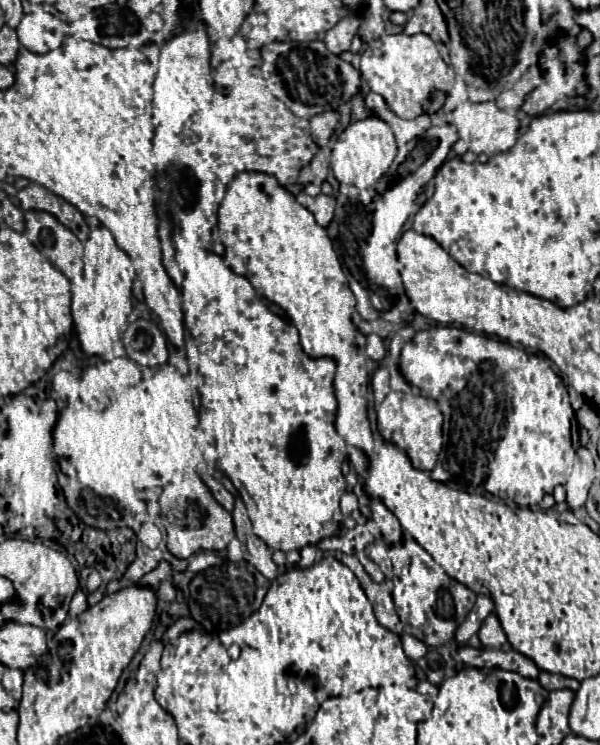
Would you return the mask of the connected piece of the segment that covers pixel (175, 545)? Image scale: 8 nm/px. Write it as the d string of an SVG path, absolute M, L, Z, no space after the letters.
M188 474L182 484L170 484L158 494L160 520L166 530L166 546L178 558L190 558L198 552L216 552L230 544L234 534L234 522L230 512L226 512L208 492L202 474Z

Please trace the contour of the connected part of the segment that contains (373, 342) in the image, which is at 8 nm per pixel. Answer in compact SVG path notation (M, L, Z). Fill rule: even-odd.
M370 334L366 338L366 344L364 344L364 354L370 360L382 360L388 354L388 348L386 348L386 344L376 334Z

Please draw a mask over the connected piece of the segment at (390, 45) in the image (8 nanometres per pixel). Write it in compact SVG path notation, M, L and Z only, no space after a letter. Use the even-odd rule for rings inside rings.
M384 34L362 50L358 72L370 92L384 96L388 108L402 118L416 118L422 100L432 90L448 90L454 80L454 70L442 62L438 44L428 34Z

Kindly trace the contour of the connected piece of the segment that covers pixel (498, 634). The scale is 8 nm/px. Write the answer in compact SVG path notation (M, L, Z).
M490 614L490 616L482 622L478 636L480 636L482 644L488 646L488 648L500 648L500 646L506 644L506 640L508 640L506 634L504 634L504 630L500 628L500 622L496 620L494 614Z

